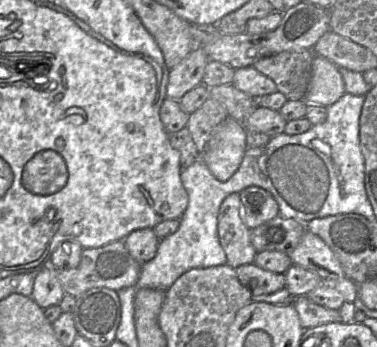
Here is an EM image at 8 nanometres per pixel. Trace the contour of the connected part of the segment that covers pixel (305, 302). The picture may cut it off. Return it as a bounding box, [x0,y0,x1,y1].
[293,296,356,329]

